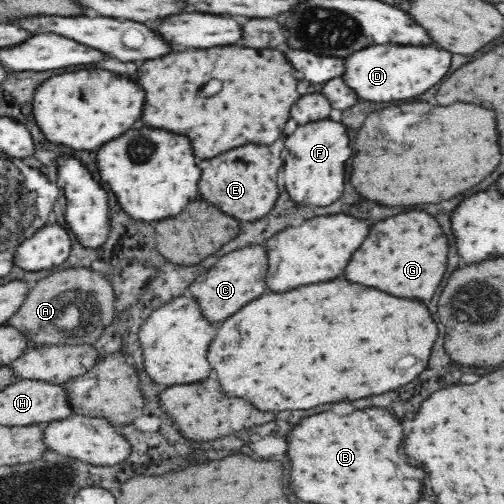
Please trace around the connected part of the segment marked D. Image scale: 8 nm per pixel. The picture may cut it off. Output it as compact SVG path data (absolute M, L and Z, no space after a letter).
M376 44L344 58L344 84L364 100L390 102L418 96L438 84L450 66L450 52L438 48Z

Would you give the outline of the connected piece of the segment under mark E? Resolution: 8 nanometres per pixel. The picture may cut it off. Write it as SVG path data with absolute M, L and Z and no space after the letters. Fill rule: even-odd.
M248 144L242 148L234 148L212 160L200 162L200 194L228 216L244 222L256 222L272 210L278 198L276 176L280 168L282 160L276 158L268 146Z

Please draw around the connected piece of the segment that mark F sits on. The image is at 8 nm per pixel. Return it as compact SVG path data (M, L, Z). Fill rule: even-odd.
M322 120L300 126L284 140L284 188L298 206L330 206L344 190L344 164L352 150L348 146L346 130L340 122Z

